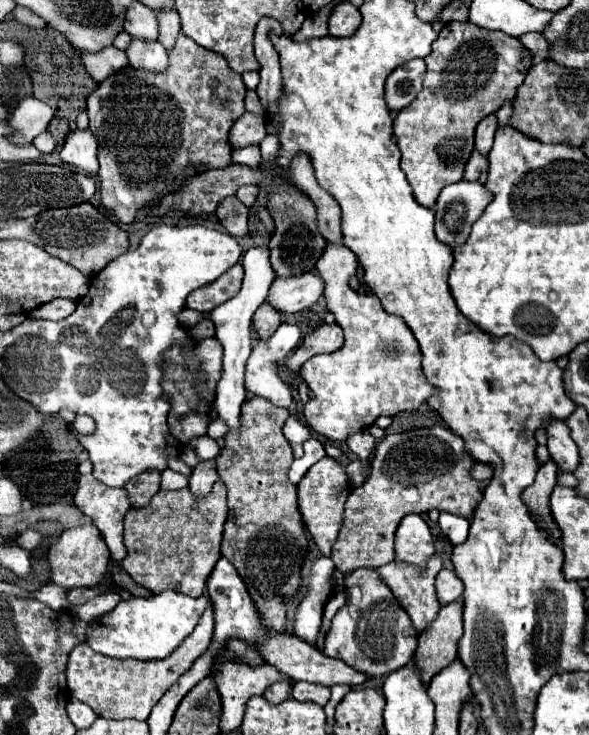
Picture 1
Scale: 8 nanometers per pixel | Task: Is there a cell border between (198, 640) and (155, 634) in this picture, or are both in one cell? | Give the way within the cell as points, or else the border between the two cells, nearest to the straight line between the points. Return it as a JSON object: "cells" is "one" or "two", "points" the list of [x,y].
{"cells":"two","points":[[124,659],[131,658],[132,660],[150,661],[168,657],[195,630],[201,615],[205,612],[205,607],[210,603]]}

